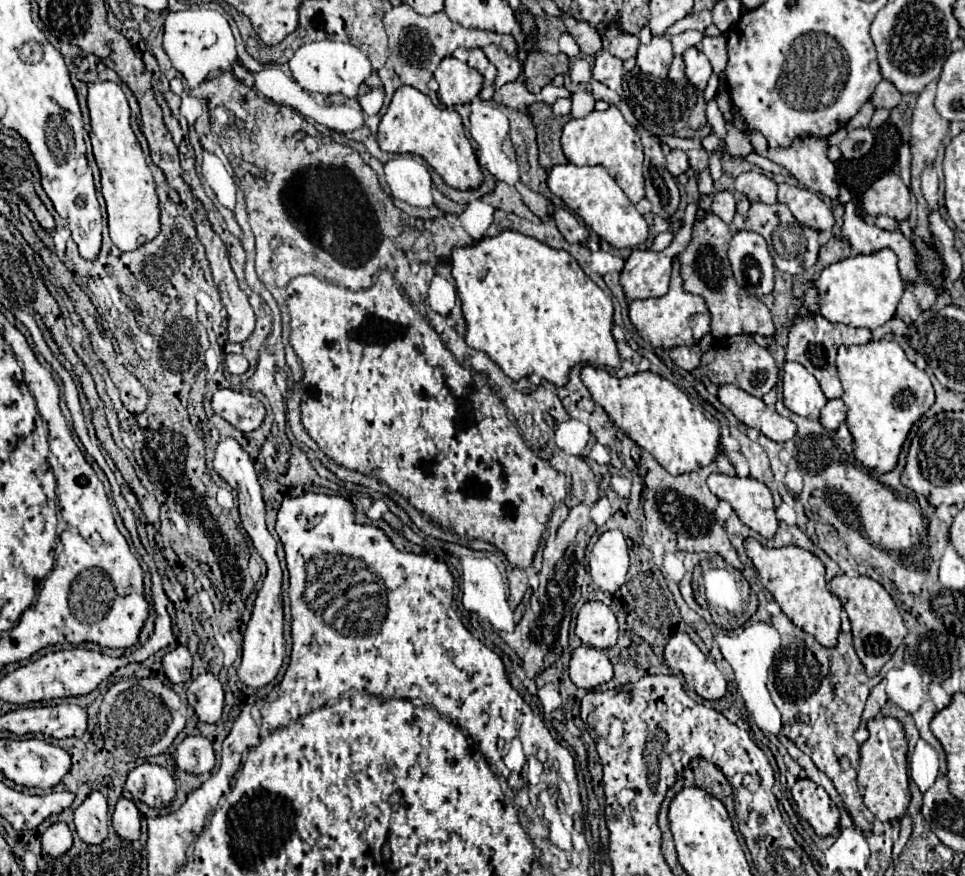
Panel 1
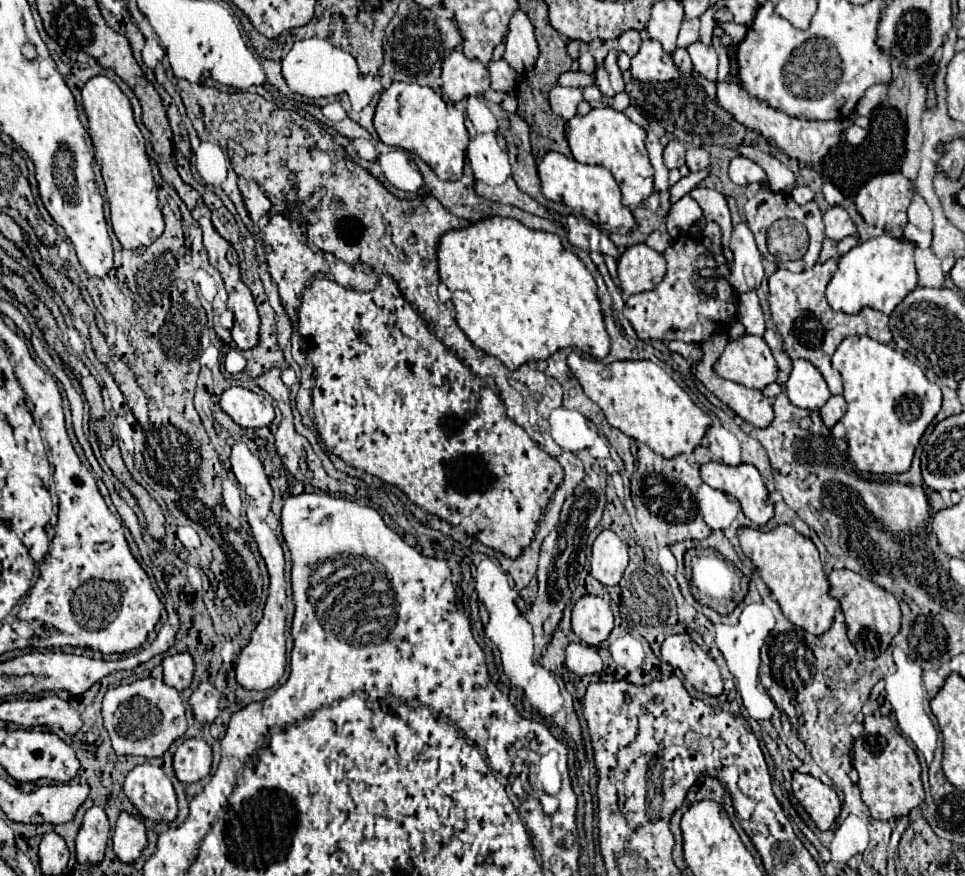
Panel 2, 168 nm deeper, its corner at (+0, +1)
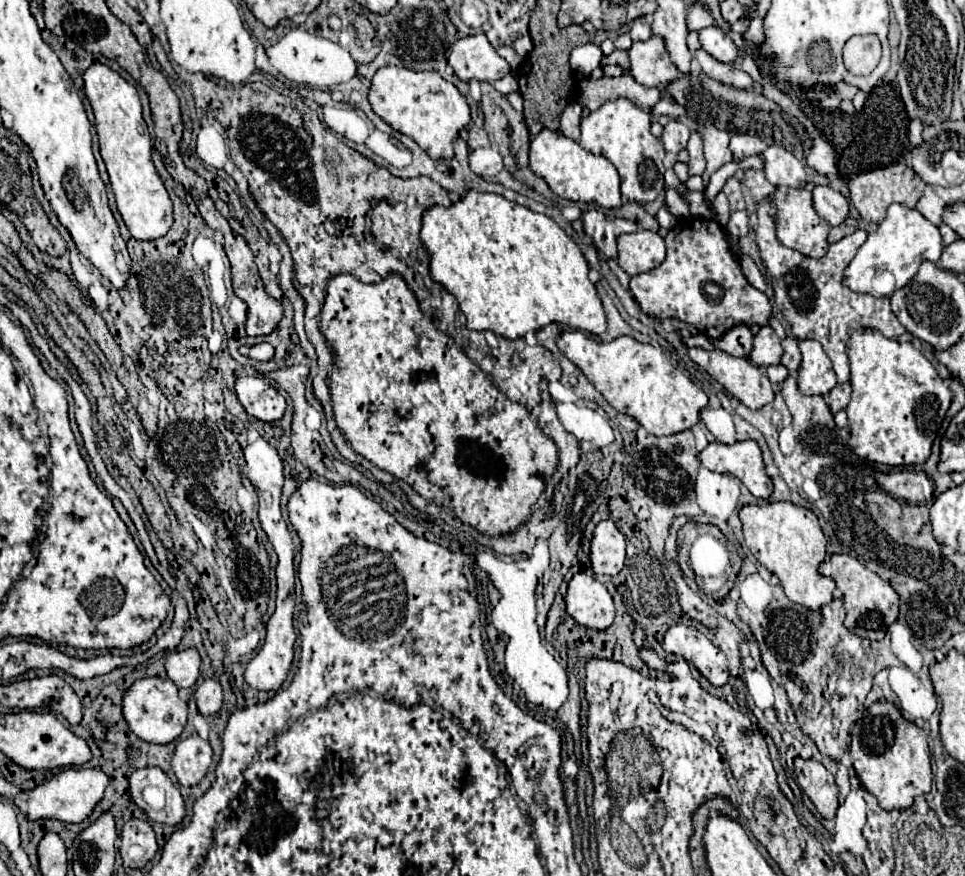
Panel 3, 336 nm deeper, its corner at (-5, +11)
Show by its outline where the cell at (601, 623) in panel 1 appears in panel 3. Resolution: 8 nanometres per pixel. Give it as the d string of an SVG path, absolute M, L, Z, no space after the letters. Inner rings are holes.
M577 573L569 581L565 597L567 613L583 627L607 629L615 619L613 597L593 575Z

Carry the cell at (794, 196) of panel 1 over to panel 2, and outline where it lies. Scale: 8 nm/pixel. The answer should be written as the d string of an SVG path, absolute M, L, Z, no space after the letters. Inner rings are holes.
M794 187L790 195L792 195L792 199L794 199L796 203L800 203L800 205L804 205L804 203L808 203L808 201L814 199L814 191L810 191L808 187Z

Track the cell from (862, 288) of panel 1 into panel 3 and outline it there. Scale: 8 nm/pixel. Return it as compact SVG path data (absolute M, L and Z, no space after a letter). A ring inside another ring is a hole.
M899 203L891 205L887 217L869 233L867 241L855 253L853 261L843 273L845 287L855 293L867 293L873 297L889 297L895 289L905 287L921 267L921 261L937 263L941 257L941 235L939 229L927 221L917 209L907 209Z

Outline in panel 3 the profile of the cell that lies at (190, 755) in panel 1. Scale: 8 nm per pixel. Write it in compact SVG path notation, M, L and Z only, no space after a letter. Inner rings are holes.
M199 735L179 741L171 759L171 767L177 775L177 781L185 787L197 785L205 777L211 763L213 763L213 749L209 741L201 739Z

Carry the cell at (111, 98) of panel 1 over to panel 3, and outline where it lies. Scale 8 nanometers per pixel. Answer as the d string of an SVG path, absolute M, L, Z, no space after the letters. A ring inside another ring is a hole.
M101 63L91 65L85 71L83 79L85 79L85 95L95 113L95 129L99 137L101 157L107 165L117 209L135 239L139 241L159 239L173 225L173 207L163 187L163 181L153 165L151 139L147 123L141 117L139 93L135 85L127 83L109 65Z

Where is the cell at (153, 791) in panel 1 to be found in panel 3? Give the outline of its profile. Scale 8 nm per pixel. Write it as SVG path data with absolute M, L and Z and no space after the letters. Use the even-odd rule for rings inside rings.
M143 767L129 777L131 797L151 821L177 825L185 817L185 801L161 767Z

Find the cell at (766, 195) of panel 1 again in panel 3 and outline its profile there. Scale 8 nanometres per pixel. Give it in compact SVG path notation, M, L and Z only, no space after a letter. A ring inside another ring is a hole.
M733 135L731 137L731 151L735 159L745 159L753 155L761 155L767 145L755 135Z

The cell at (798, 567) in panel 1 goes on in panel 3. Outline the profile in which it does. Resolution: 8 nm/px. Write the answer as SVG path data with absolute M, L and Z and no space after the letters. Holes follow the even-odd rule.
M779 501L767 503L763 507L745 505L739 511L739 519L743 523L747 547L763 567L777 575L789 601L799 603L811 611L817 611L833 601L835 581L819 573L819 565L826 558L827 541L813 511L789 501Z

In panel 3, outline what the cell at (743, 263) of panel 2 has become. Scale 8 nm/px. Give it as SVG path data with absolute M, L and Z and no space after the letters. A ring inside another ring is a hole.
M733 211L731 219L727 223L727 231L739 237L745 237L749 233L749 221L747 221L747 213L745 211Z

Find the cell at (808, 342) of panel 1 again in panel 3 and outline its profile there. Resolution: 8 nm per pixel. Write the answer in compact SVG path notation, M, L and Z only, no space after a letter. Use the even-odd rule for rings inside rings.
M747 169L743 183L751 191L755 203L759 205L759 209L757 209L759 227L755 229L755 233L757 233L757 245L761 249L761 259L765 263L765 273L771 277L775 303L781 305L781 313L783 313L785 321L791 325L791 333L799 341L805 341L805 339L819 341L823 345L827 357L833 363L837 381L847 383L849 381L849 361L847 361L847 353L845 353L845 343L847 343L849 331L853 327L879 329L885 337L899 337L905 333L905 327L891 313L887 297L875 299L871 295L859 295L841 283L843 269L849 265L849 261L853 259L853 255L857 253L861 243L865 243L867 231L857 229L853 235L831 245L827 255L821 259L805 257L793 249L783 247L775 239L775 229L773 229L775 207L771 203L767 203L767 197L775 191L775 187L765 179L763 171Z

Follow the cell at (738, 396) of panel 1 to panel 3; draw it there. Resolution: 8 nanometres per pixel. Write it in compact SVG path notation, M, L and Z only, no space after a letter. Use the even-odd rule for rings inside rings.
M689 349L689 357L699 365L703 367L713 379L717 379L735 399L739 399L743 405L747 405L749 409L757 411L761 407L765 407L767 403L773 401L773 387L767 379L767 373L765 369L759 369L759 367L753 367L749 365L749 361L745 359L739 359L739 357L733 357L721 349L713 349L713 351L705 351L705 349Z

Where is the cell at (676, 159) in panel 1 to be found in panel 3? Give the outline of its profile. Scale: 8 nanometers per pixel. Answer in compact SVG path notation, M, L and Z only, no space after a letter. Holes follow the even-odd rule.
M669 121L665 125L665 131L661 135L661 141L665 145L665 151L669 153L679 153L681 149L687 147L687 141L689 141L689 129L679 123L679 121Z

